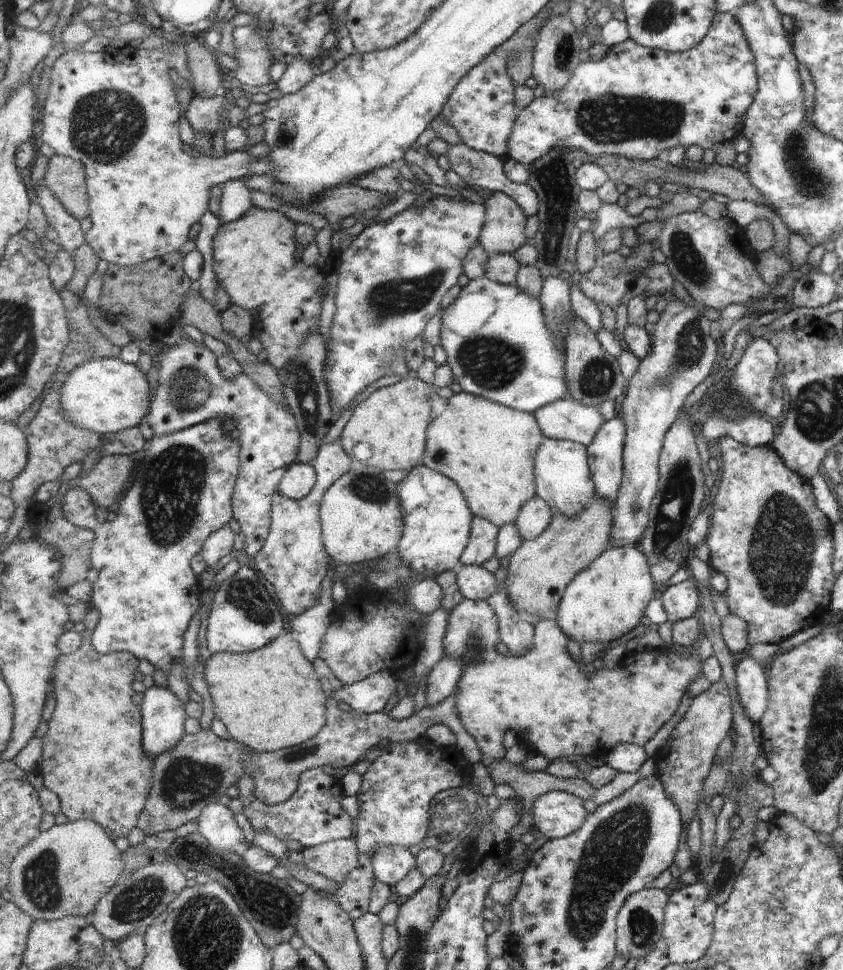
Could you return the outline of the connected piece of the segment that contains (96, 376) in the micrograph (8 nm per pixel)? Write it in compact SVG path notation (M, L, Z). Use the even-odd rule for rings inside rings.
M91 357L71 371L63 383L60 401L68 421L98 432L101 436L139 426L152 405L147 376L139 370L139 366L115 357Z

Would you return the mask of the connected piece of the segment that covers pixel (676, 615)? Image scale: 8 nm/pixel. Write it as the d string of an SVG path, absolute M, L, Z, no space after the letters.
M692 576L676 585L671 585L660 592L660 600L667 614L667 619L676 623L696 616L698 608L698 589Z

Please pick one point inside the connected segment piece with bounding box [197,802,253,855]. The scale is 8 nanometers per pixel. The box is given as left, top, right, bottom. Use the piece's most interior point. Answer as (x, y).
(217, 824)

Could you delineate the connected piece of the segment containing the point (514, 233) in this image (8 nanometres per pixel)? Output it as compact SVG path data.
M495 192L485 206L487 220L480 245L489 255L513 255L523 245L530 243L525 236L527 216L514 197Z

